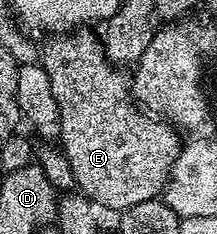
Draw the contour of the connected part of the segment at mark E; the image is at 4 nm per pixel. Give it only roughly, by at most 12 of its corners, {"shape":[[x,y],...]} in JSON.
{"shape":[[98,33],[43,44],[59,148],[120,214],[164,193],[183,140],[135,103]]}

